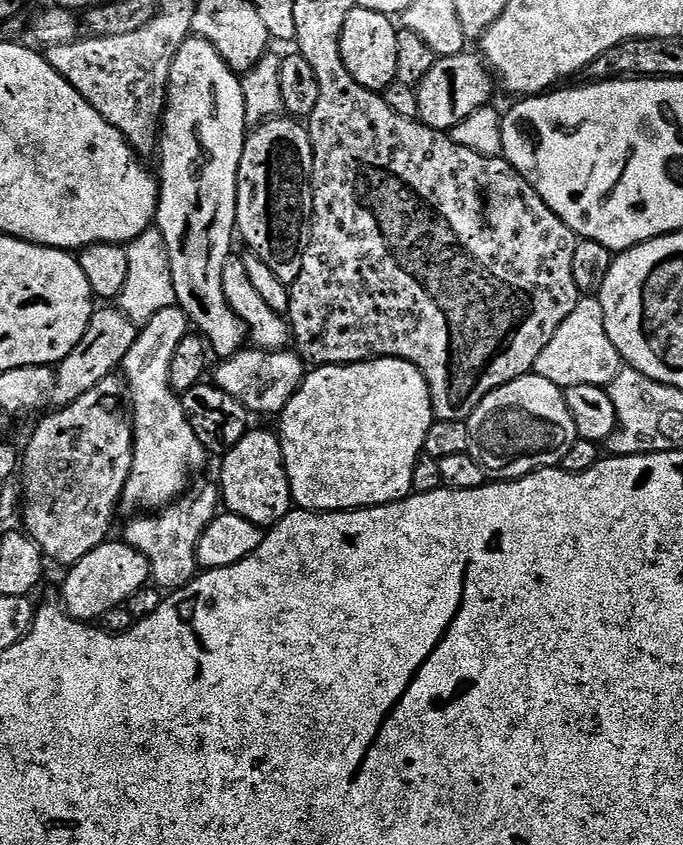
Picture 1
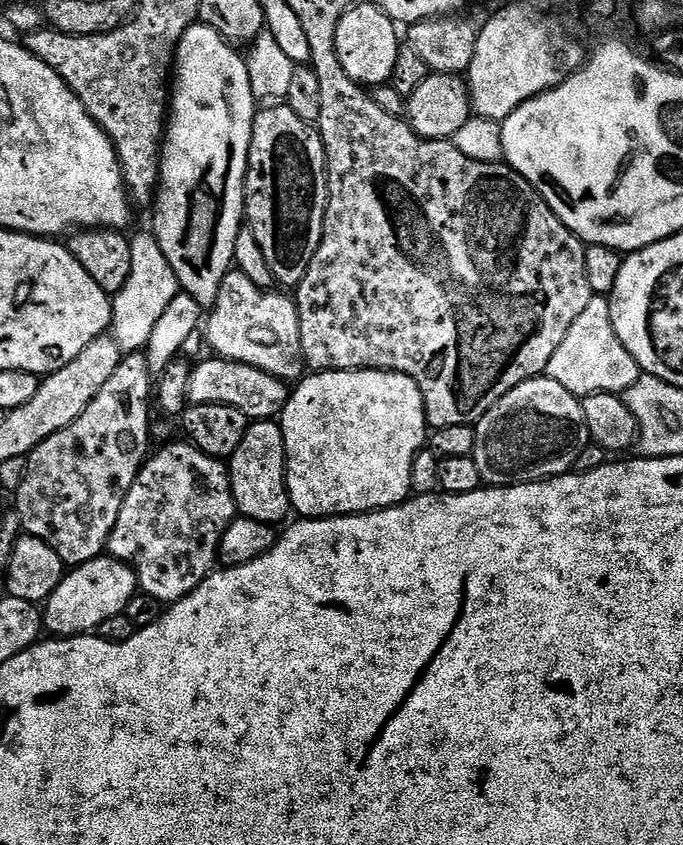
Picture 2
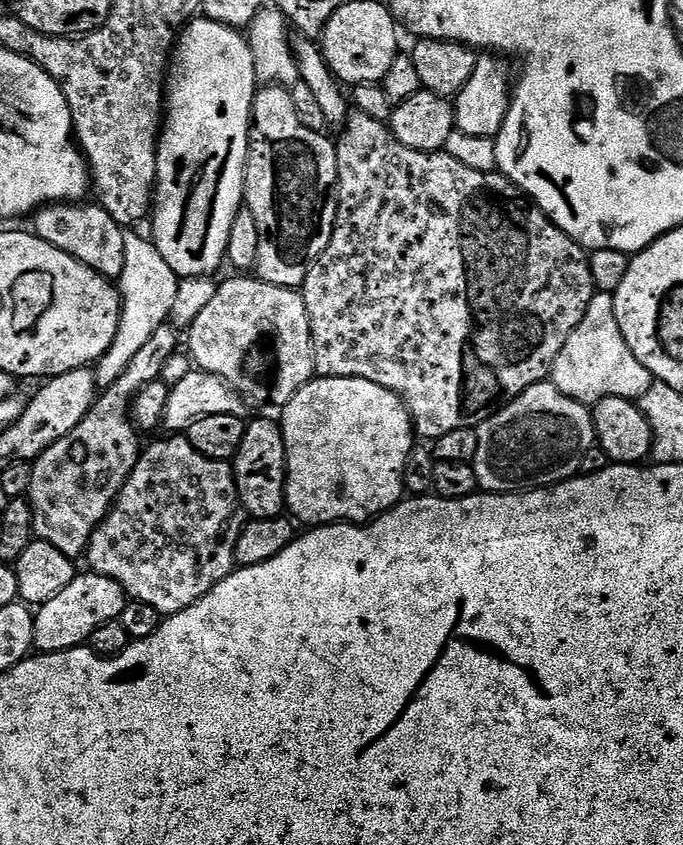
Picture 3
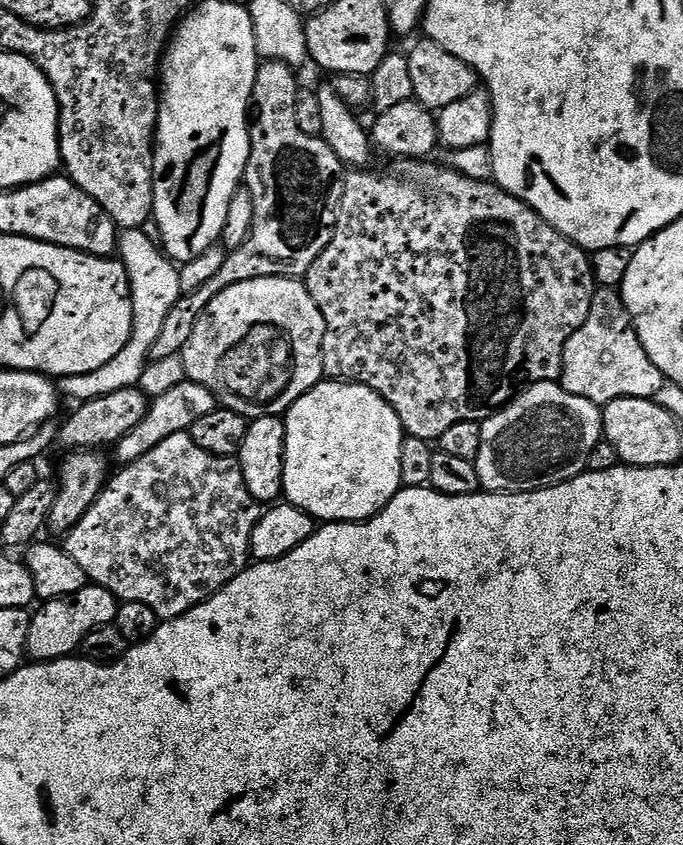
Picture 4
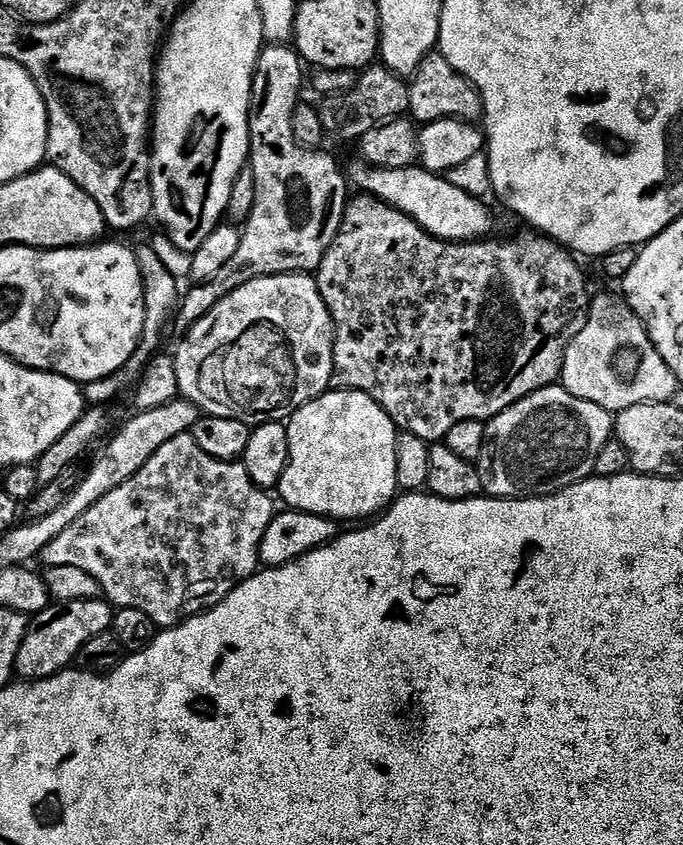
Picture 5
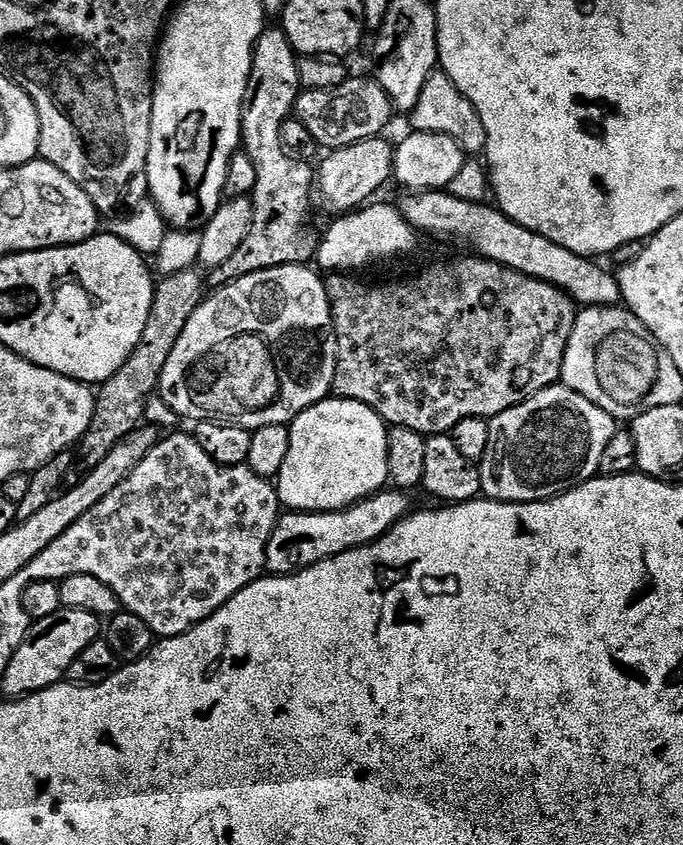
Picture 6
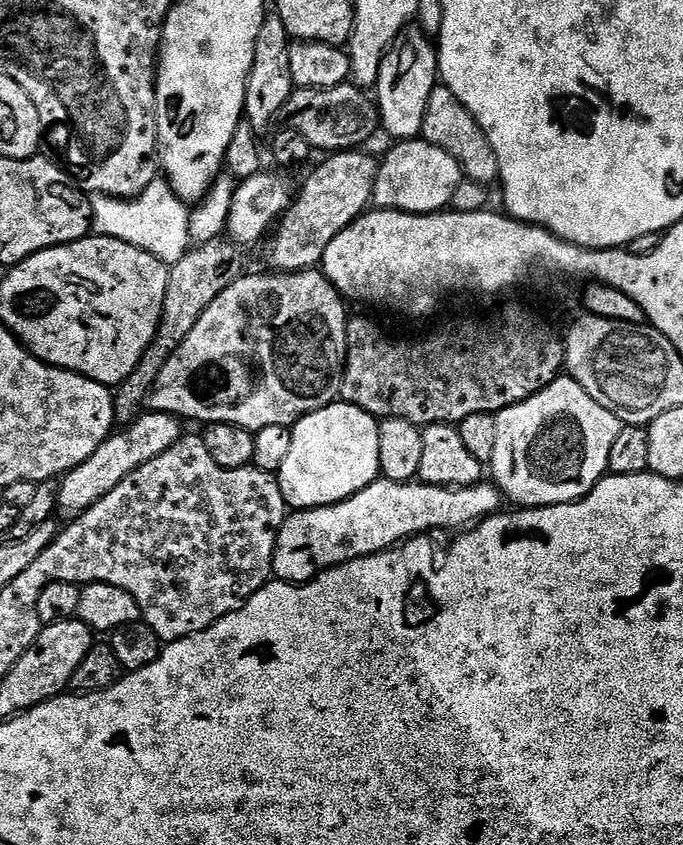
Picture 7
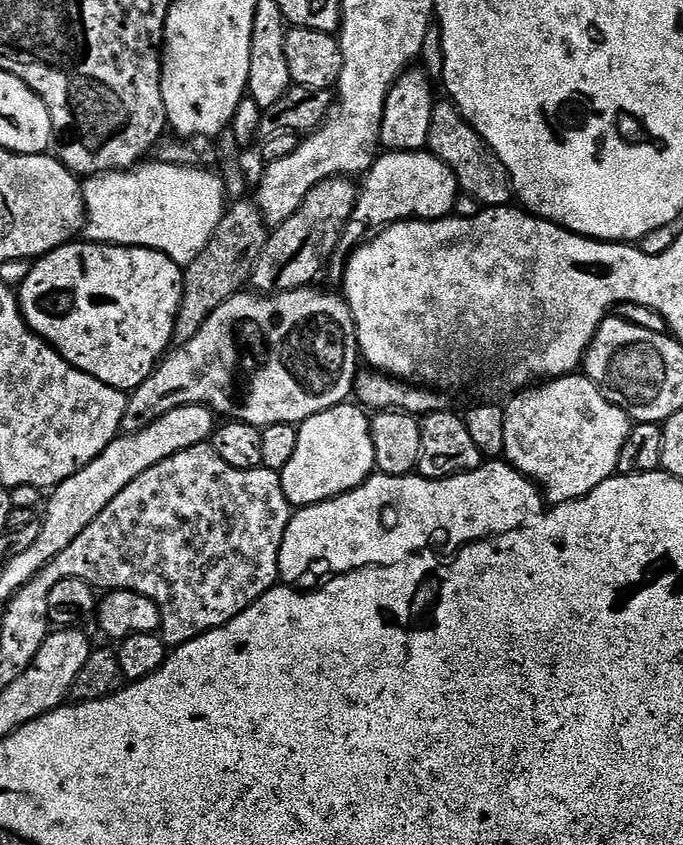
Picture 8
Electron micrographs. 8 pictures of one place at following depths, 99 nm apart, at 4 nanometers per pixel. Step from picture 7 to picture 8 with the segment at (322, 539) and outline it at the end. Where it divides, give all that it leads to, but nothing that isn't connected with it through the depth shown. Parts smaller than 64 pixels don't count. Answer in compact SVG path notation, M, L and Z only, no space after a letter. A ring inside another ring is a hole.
M492 458L487 462L481 463L479 468L473 472L463 472L460 476L448 476L445 480L427 480L425 476L419 474L409 474L407 476L385 476L383 474L373 474L368 477L364 483L360 484L354 490L346 494L336 496L333 500L324 500L320 504L312 504L309 508L302 508L293 511L292 519L288 522L288 528L284 532L284 537L280 543L280 557L278 566L280 567L278 576L285 585L299 585L299 580L304 580L307 576L320 576L319 578L328 578L333 574L342 572L353 572L359 568L378 568L381 564L393 564L399 560L405 560L407 556L427 553L427 548L433 544L440 548L445 544L451 550L459 550L466 544L472 544L476 540L484 540L487 536L497 536L503 532L509 532L515 528L520 528L528 521L536 519L545 511L546 501L529 476L524 476L517 468L505 462L500 458Z

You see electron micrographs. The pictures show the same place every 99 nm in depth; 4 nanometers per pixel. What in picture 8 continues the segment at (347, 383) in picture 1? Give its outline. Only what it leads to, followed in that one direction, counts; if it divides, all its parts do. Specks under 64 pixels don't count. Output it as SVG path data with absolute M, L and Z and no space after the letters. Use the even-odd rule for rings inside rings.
M345 402L322 410L310 418L306 418L304 423L299 425L294 452L290 454L290 460L286 462L284 468L279 469L280 485L286 494L289 505L295 506L297 509L309 508L312 504L333 500L336 496L354 490L373 475L375 467L376 459L374 458L369 413L359 403Z

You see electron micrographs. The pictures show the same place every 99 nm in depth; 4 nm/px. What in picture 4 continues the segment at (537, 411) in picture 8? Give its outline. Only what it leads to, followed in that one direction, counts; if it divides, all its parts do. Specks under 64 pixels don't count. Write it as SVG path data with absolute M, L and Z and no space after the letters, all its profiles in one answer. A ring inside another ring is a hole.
M559 383L531 385L511 404L480 424L482 446L474 461L480 487L485 492L537 492L562 482L570 482L588 471L588 455L601 443L604 418L601 409L586 398L570 394Z

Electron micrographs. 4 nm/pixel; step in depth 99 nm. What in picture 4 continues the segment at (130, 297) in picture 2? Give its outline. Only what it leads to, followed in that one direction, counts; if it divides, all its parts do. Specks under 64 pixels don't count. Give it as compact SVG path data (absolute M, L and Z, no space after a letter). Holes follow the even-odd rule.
M126 228L118 236L118 259L128 271L128 281L132 287L132 337L122 350L106 366L94 370L85 376L64 378L59 381L61 393L73 396L73 401L83 402L102 398L102 394L114 394L114 390L135 388L144 376L144 367L150 364L152 347L162 334L162 322L166 322L166 314L181 298L180 273L177 265L169 260L158 247L157 241L147 236L144 228Z

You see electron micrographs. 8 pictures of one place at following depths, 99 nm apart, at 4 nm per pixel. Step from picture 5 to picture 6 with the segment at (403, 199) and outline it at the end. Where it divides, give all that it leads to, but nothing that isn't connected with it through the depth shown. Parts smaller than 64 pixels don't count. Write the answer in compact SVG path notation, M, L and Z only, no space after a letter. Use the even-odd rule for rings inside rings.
M446 190L414 192L405 197L404 201L399 201L400 212L421 233L429 232L432 236L453 236L456 240L469 240L470 243L476 244L475 249L485 260L505 264L522 274L550 282L555 288L567 292L577 305L611 308L621 303L620 281L600 265L603 263L574 254L574 250L566 250L566 246L558 246L558 242L550 242L550 238L514 222L491 203L462 202L462 198L454 198Z

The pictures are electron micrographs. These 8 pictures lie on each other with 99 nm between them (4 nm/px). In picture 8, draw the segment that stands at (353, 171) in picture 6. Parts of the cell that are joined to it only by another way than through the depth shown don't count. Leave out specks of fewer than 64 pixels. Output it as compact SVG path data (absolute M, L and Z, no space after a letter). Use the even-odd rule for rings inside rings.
M347 177L324 179L312 187L294 214L265 237L249 272L248 282L251 289L263 295L272 295L313 283L322 260L321 254L316 250L320 249L330 236L335 237L343 229L343 224L356 204L357 195L357 185Z

